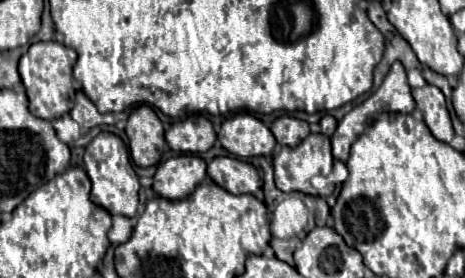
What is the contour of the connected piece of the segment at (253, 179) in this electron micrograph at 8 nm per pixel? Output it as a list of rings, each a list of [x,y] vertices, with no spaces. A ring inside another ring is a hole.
[[[217,156],[207,166],[209,178],[231,194],[255,194],[261,188],[259,172],[253,164],[233,156]]]

